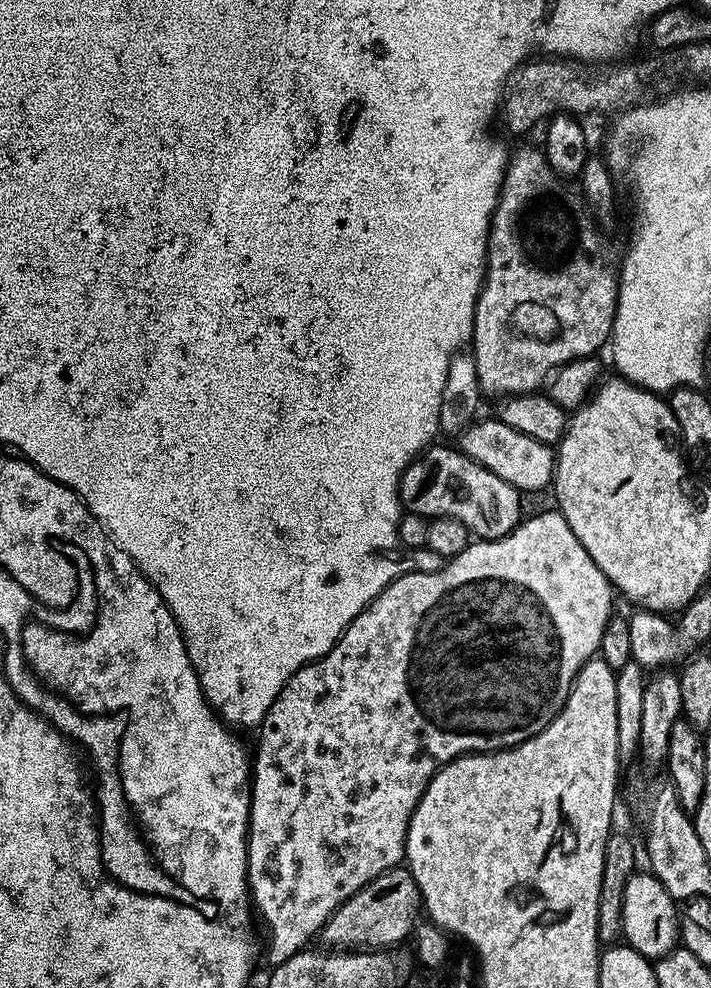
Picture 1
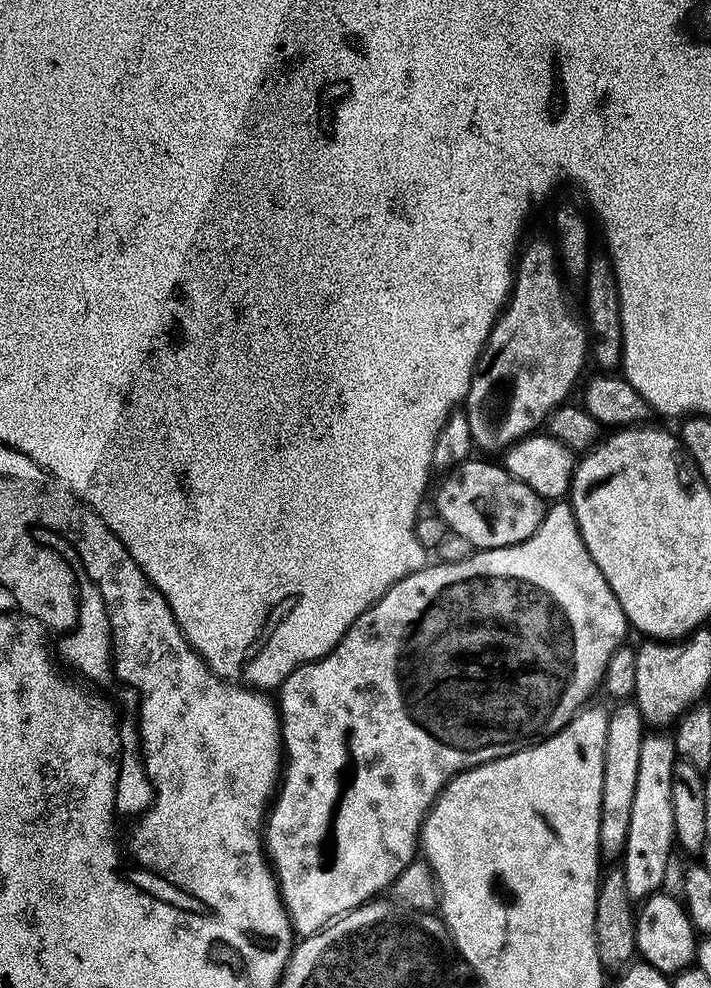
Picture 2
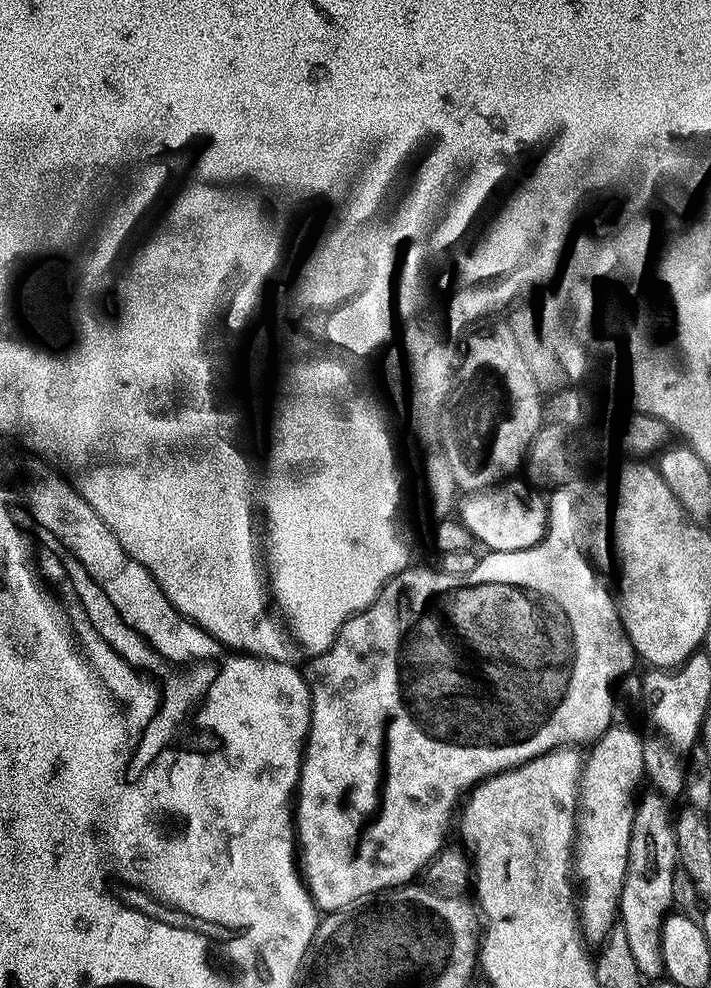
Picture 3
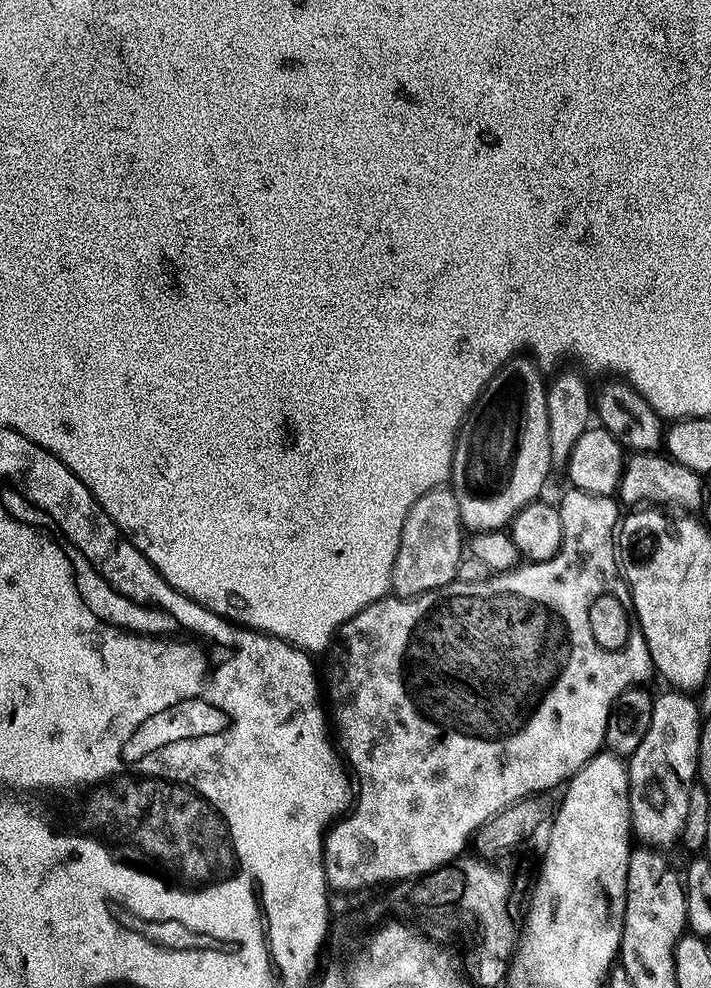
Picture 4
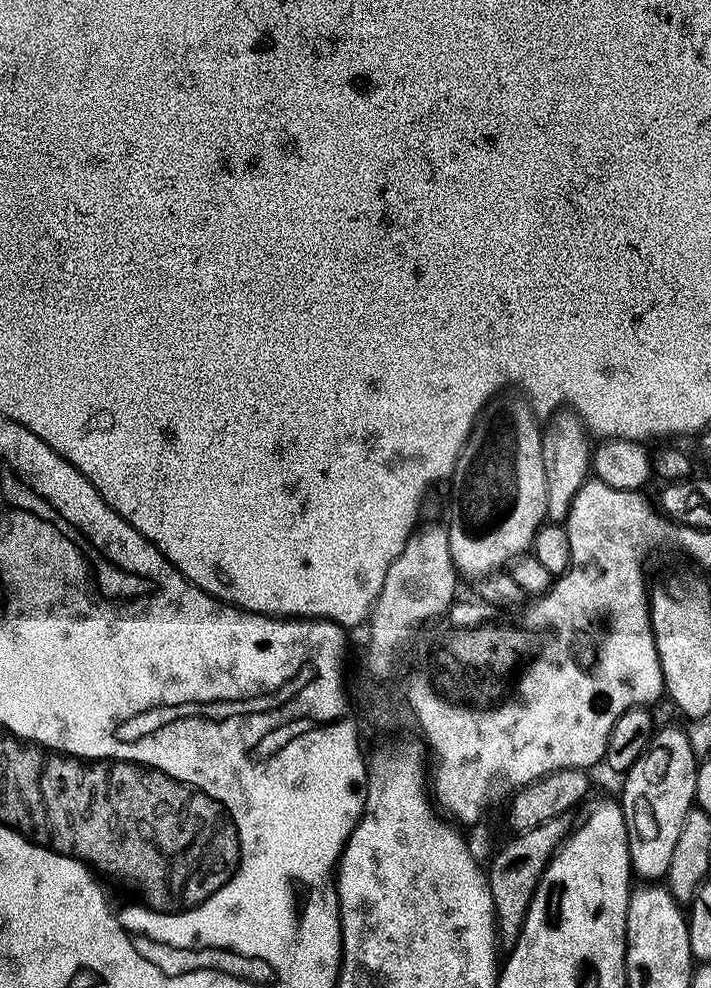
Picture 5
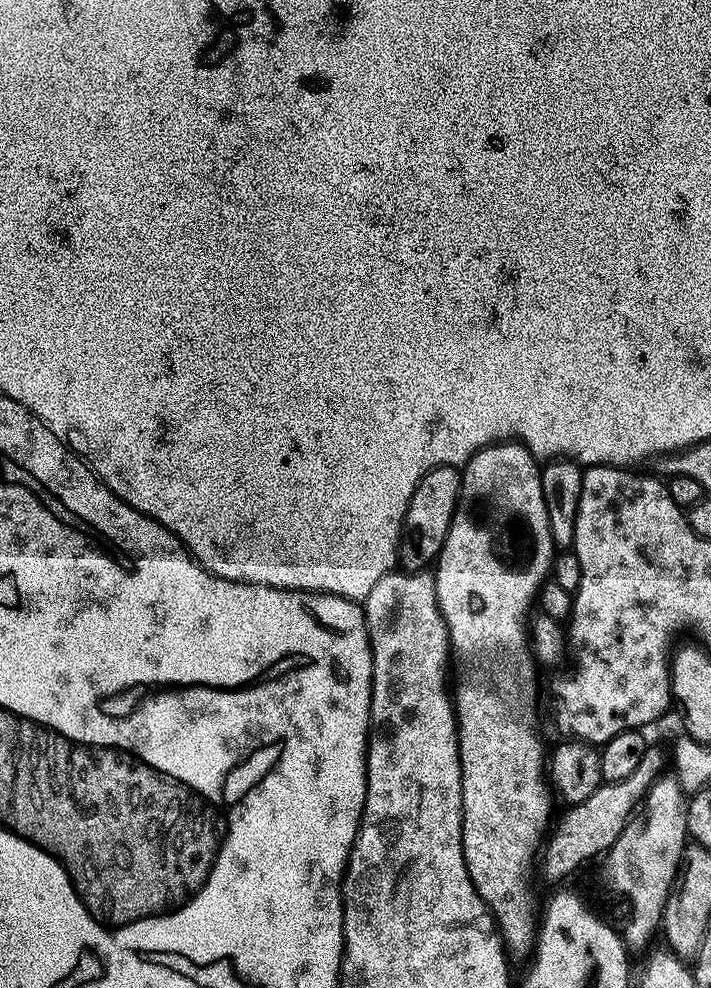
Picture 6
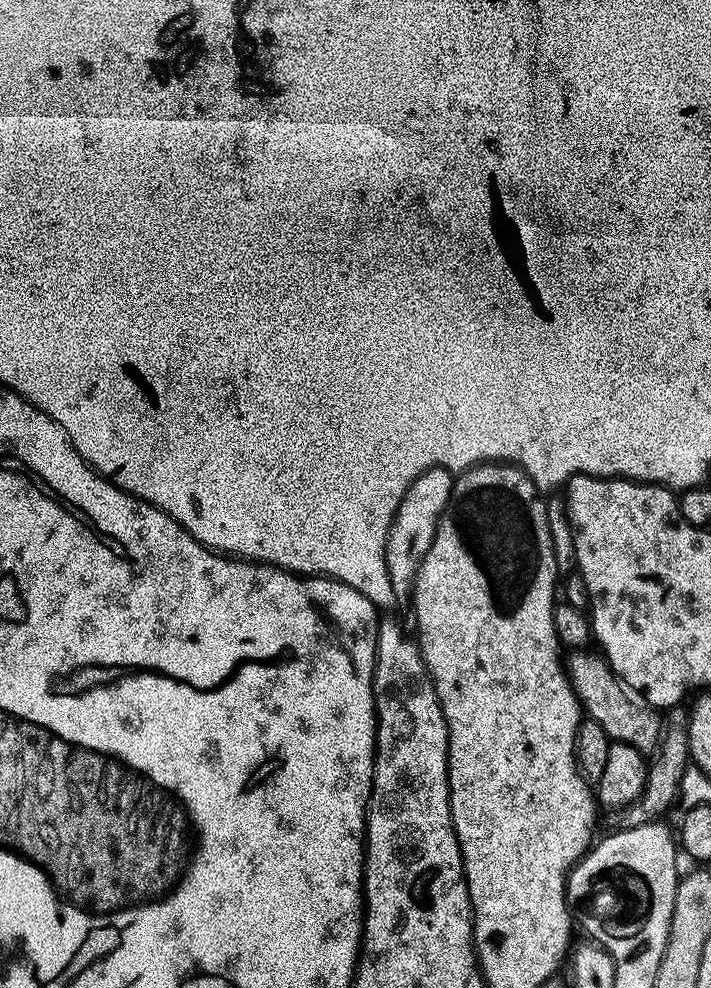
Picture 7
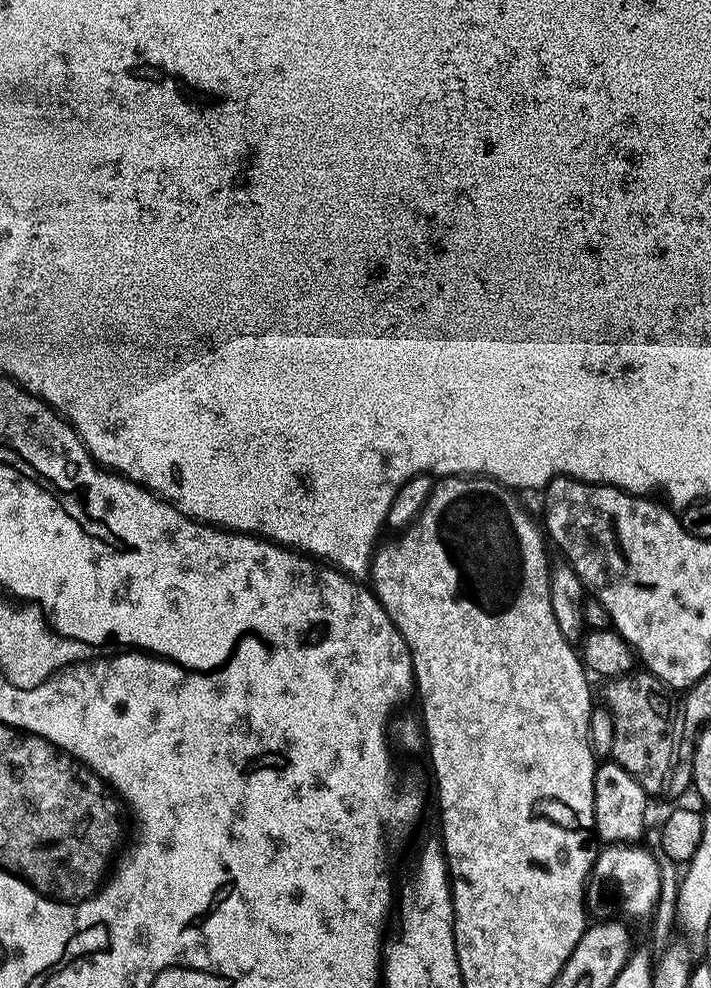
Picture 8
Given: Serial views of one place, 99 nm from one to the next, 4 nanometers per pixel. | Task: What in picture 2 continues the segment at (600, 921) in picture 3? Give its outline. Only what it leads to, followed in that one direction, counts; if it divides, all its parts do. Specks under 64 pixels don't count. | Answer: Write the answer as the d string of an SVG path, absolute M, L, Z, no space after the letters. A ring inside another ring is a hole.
M620 702L608 714L606 758L602 782L602 814L600 815L600 850L605 857L619 857L624 850L630 826L630 806L634 802L634 786L638 786L638 754L646 735L646 725L635 702Z

